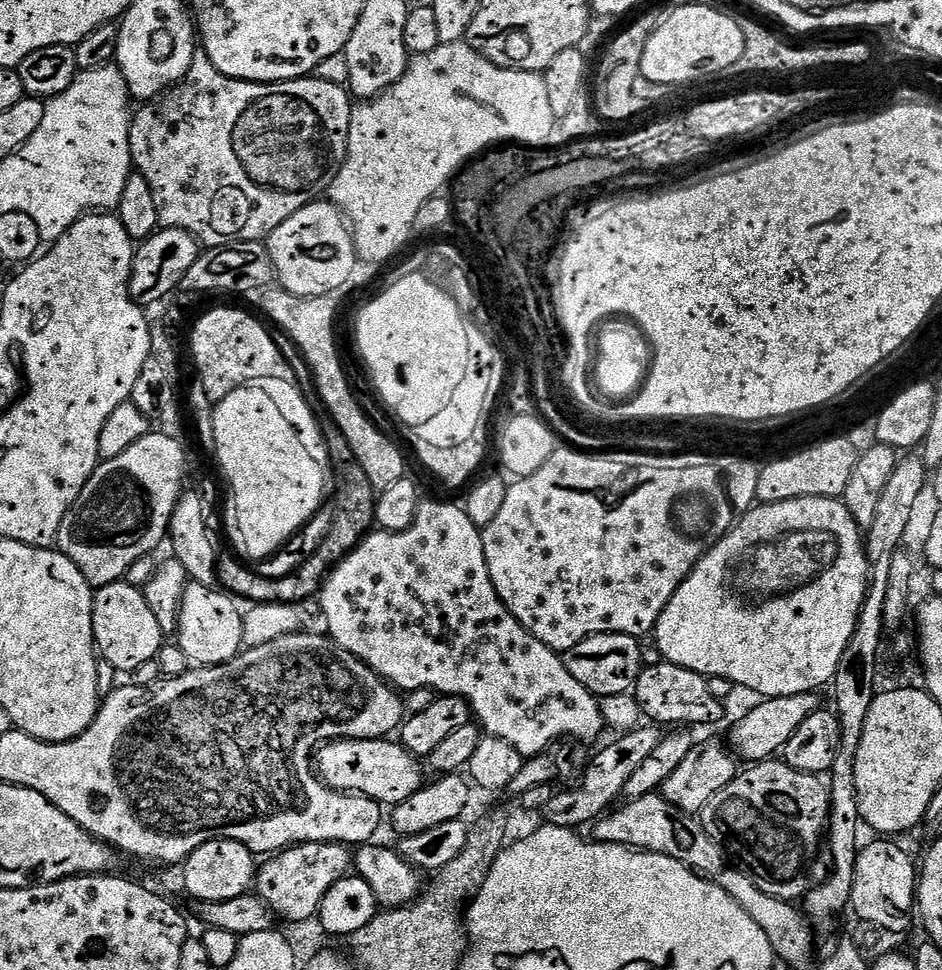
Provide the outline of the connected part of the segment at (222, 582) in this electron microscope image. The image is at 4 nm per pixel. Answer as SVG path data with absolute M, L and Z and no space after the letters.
M324 414L318 420L322 445L328 451L328 460L336 471L336 496L341 500L340 508L335 509L336 517L334 526L329 532L324 533L316 552L309 555L289 576L280 576L272 580L262 574L254 574L254 570L239 555L221 551L216 562L216 578L219 587L233 598L241 601L248 600L249 605L254 604L294 604L303 605L303 600L308 600L319 593L323 583L328 578L329 572L363 542L365 536L373 531L376 524L376 502L378 493L372 487L370 478L366 478L366 470L354 458L354 450L350 450L350 442L346 442L346 434L338 430L332 417Z

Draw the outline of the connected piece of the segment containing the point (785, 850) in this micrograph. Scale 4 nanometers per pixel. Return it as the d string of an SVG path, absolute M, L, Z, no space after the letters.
M773 758L761 760L737 774L706 806L698 813L701 826L718 842L724 855L740 871L744 872L766 894L779 900L796 902L809 891L808 867L816 856L816 851L826 840L828 826L828 805L830 803L830 788L824 784L819 775L810 772L794 770L783 759Z

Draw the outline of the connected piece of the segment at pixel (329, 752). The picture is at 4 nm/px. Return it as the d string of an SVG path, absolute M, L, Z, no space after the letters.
M336 738L328 742L320 753L318 752L314 756L314 768L319 779L329 788L336 792L365 796L366 799L374 800L381 806L395 806L406 802L406 798L410 798L426 783L425 769L421 761L406 751L403 744L392 738L378 740Z

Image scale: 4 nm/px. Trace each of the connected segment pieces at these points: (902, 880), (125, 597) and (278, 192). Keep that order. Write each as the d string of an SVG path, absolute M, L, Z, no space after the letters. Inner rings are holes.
M876 838L876 841L874 841L873 844L868 844L865 848L863 845L863 847L857 851L856 865L854 866L854 890L852 891L852 902L850 908L851 911L856 911L866 923L873 924L876 928L885 928L888 932L904 932L911 926L912 920L914 924L914 913L918 908L918 868L915 863L912 865L911 858L908 857L898 845L896 845L896 842L893 842L888 838Z
M127 582L107 584L95 589L92 598L92 621L99 659L117 673L130 674L145 662L157 659L166 643L166 633L158 626L158 618L150 611L143 591Z
M202 50L196 51L190 62L190 70L180 79L179 84L172 85L163 96L137 107L140 109L137 112L135 109L128 126L132 163L135 171L150 186L159 223L166 228L186 230L209 249L226 248L230 244L241 244L251 240L263 241L274 229L282 226L282 222L286 222L290 214L298 214L298 210L323 197L320 195L323 192L325 195L331 189L332 180L343 166L348 153L348 131L354 100L343 83L340 85L332 80L312 79L316 78L281 80L278 84L253 84L250 80L235 80L217 70L214 62L210 62L210 58Z

